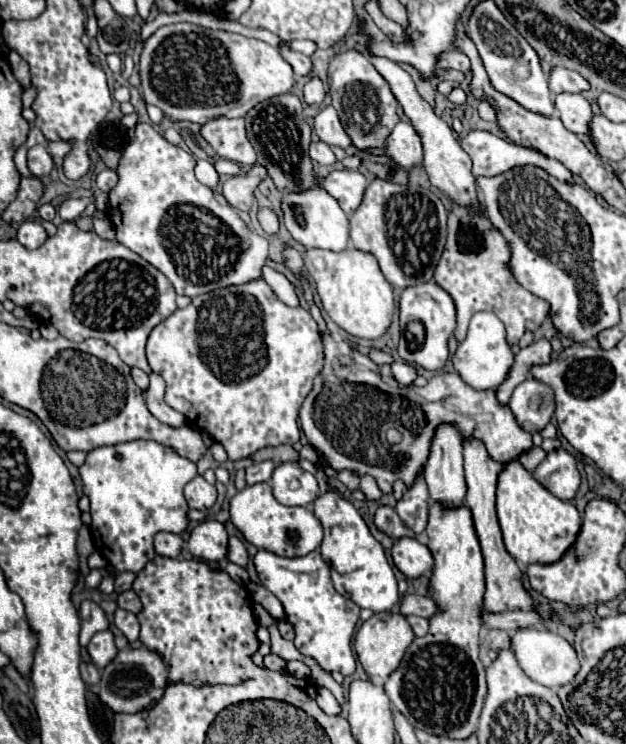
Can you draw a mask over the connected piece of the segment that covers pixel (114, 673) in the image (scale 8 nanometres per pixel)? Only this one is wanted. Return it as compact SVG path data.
M123 649L105 667L99 683L99 699L113 713L139 713L153 707L165 693L167 667L163 659L149 649Z

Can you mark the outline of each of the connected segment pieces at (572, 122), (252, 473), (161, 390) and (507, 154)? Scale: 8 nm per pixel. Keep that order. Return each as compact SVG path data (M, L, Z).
M561 93L553 97L559 119L563 125L577 133L577 135L589 135L589 119L593 119L591 103L579 95L579 93Z
M261 461L261 463L253 463L251 467L247 467L247 485L255 485L255 483L263 483L263 481L269 481L271 479L271 473L275 469L275 463L273 461Z
M151 373L149 375L149 387L145 389L145 405L147 405L147 409L159 421L163 421L163 423L167 423L171 427L181 427L185 423L185 417L181 413L177 413L175 409L171 409L163 401L163 395L165 395L165 381L157 373Z
M471 131L471 133L461 141L461 147L463 147L463 151L465 151L465 153L471 157L471 161L473 161L473 175L475 175L475 177L481 177L481 175L485 175L485 177L495 177L495 175L505 173L505 171L509 171L509 169L513 169L513 167L533 165L533 167L541 167L543 171L547 171L549 175L553 175L553 177L559 179L561 183L575 183L571 171L569 171L565 165L557 163L555 159L549 159L549 157L541 155L541 153L535 151L535 149L519 147L519 145L515 145L515 143L511 143L511 141L507 141L507 139L501 139L501 137L493 135L493 133L487 133L487 131Z

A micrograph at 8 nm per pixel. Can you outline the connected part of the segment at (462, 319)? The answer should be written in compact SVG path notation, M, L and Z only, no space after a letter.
M453 205L449 213L447 245L435 269L435 281L453 297L457 305L457 329L453 335L459 343L465 339L471 315L477 311L491 311L503 321L509 345L515 345L527 329L535 331L547 317L549 303L515 283L509 271L509 257L509 243L491 225L491 221L483 217L483 207Z

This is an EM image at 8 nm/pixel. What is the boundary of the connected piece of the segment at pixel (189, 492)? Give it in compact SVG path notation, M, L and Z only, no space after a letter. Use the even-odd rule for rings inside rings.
M201 475L193 477L187 485L185 485L185 499L189 503L189 509L201 509L207 511L215 499L217 499L217 491L215 485L207 483Z

